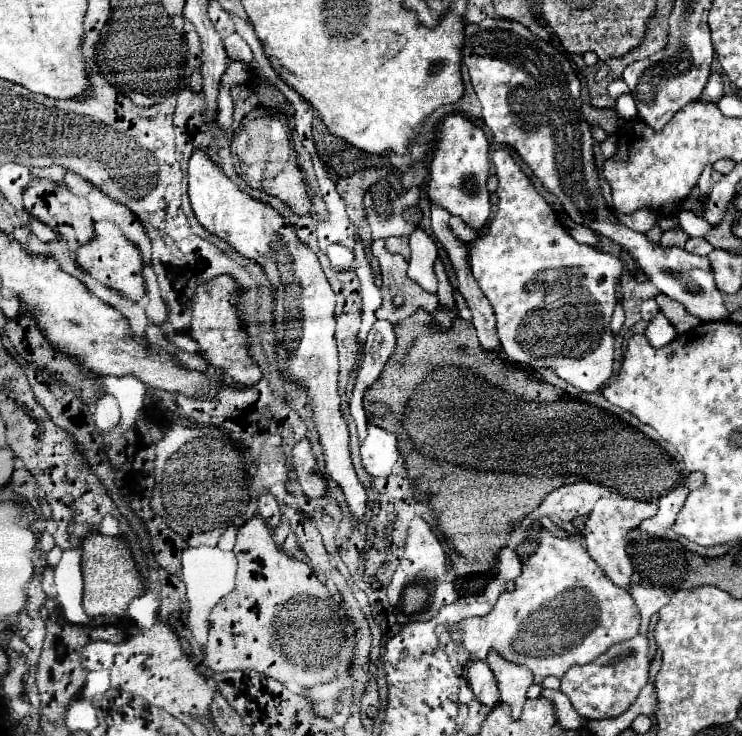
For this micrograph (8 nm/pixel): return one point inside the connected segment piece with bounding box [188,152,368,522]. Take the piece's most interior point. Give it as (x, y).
(306, 354)

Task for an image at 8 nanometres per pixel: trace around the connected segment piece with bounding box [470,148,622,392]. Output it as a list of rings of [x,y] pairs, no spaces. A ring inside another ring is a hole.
[[[500,148],[494,152],[492,156],[492,162],[496,166],[496,176],[498,176],[498,214],[494,216],[494,220],[490,222],[488,226],[488,232],[486,236],[478,238],[476,242],[472,242],[472,258],[470,258],[470,264],[472,264],[472,276],[476,278],[480,290],[484,292],[484,296],[490,300],[494,312],[496,312],[496,320],[498,320],[498,340],[500,340],[500,346],[502,350],[506,352],[508,360],[510,362],[518,362],[518,364],[526,364],[530,368],[550,368],[554,370],[562,380],[570,382],[572,386],[584,390],[584,392],[594,392],[594,390],[600,390],[608,378],[612,376],[612,354],[614,354],[614,336],[610,332],[610,318],[612,318],[612,312],[614,312],[614,306],[616,306],[616,286],[618,286],[618,278],[622,274],[622,262],[618,258],[614,258],[612,254],[606,254],[606,252],[600,252],[592,246],[586,246],[586,244],[578,244],[568,232],[566,228],[558,222],[558,218],[554,216],[554,210],[546,204],[546,200],[534,190],[532,182],[528,180],[528,176],[520,170],[520,166],[512,160],[512,156],[507,149]]]

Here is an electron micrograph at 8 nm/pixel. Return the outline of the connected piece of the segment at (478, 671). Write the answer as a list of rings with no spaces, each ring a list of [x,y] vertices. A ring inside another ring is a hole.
[[[482,660],[468,662],[466,680],[484,706],[494,708],[498,704],[498,684],[494,684],[494,676],[490,676],[490,668],[486,668]]]

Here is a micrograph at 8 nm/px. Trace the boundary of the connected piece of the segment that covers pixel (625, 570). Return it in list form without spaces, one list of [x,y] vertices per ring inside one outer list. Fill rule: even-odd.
[[[602,498],[596,502],[594,512],[588,516],[586,520],[586,528],[584,528],[584,538],[590,550],[590,556],[600,564],[600,568],[610,576],[610,580],[614,580],[614,584],[618,584],[624,590],[630,590],[632,586],[632,564],[630,558],[626,554],[626,546],[628,546],[628,532],[630,526],[640,524],[646,518],[652,518],[658,512],[658,504],[656,502],[642,502],[642,500],[634,500],[634,498]]]

